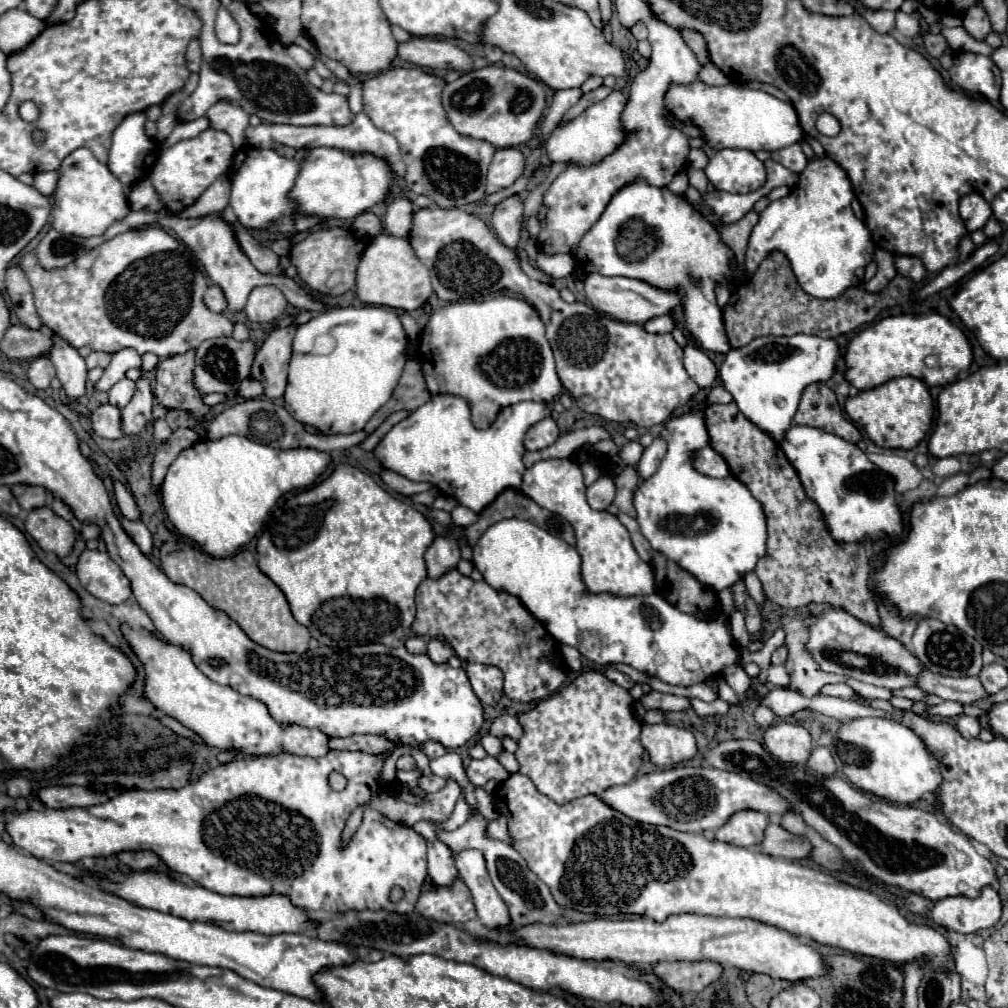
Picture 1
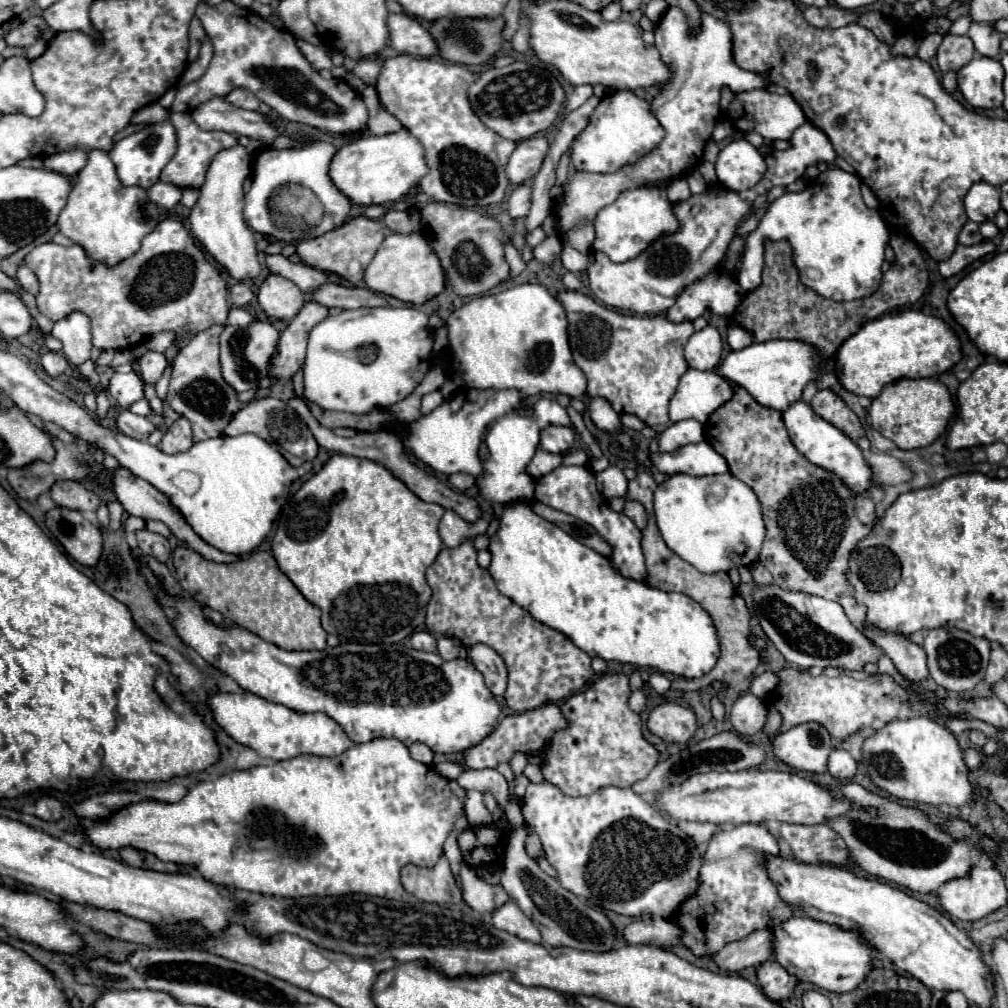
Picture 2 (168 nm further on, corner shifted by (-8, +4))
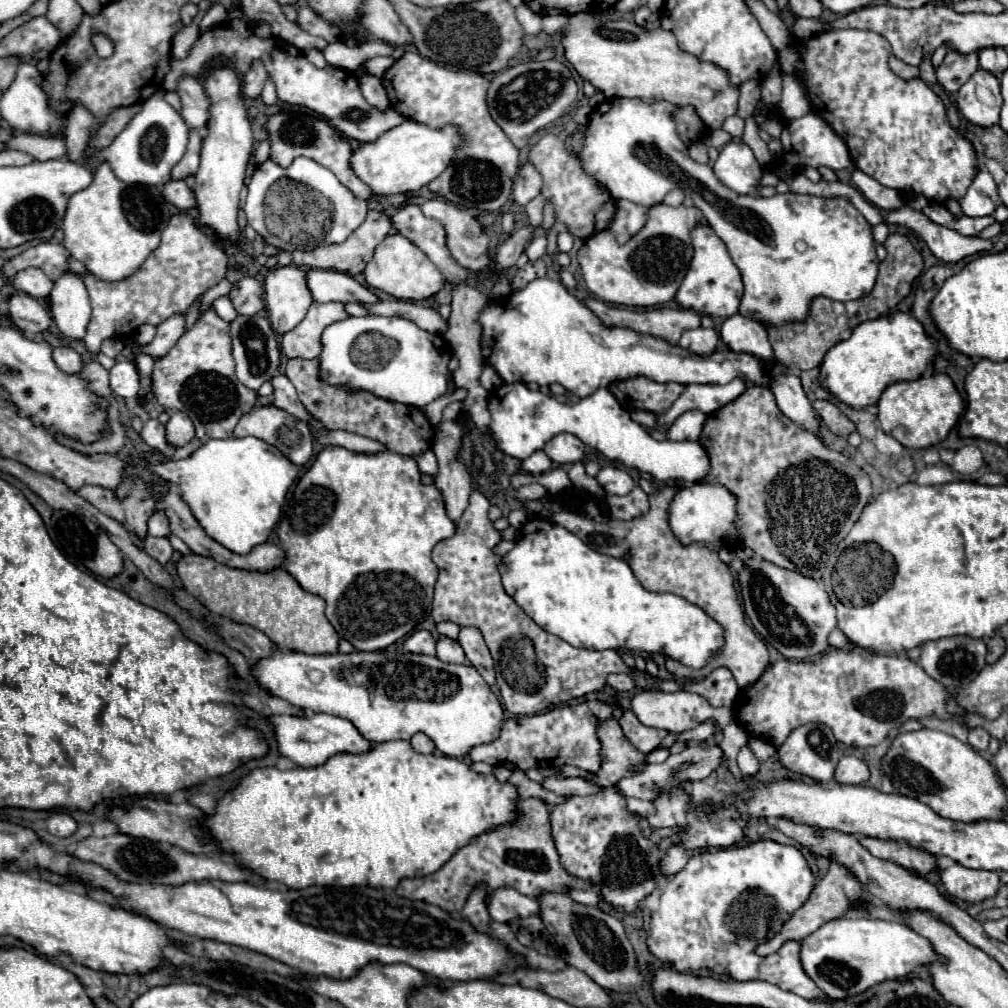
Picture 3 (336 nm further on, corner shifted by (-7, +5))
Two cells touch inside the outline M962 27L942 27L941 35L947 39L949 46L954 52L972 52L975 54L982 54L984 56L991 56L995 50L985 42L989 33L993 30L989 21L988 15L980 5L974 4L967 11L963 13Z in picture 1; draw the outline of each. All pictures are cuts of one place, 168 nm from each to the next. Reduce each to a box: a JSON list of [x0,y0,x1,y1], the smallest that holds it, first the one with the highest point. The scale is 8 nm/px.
[[963,4,993,41],[941,27,995,56]]

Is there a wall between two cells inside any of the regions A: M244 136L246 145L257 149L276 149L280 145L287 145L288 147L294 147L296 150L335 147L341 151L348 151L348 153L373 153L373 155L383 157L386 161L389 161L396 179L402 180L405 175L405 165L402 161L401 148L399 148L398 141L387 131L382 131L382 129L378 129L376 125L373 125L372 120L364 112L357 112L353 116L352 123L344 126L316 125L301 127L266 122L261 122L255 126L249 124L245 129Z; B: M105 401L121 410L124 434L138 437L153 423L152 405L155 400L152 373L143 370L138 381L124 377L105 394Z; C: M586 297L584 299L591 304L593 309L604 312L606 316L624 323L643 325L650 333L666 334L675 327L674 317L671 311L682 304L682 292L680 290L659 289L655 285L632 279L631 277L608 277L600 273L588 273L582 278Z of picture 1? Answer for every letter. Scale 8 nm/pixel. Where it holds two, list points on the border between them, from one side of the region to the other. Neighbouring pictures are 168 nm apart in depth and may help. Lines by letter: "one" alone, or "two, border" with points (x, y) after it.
A: one
B: two, border (135, 381), (135, 389), (132, 396), (121, 410)
C: two, border (670, 313), (667, 312), (654, 316), (643, 325)

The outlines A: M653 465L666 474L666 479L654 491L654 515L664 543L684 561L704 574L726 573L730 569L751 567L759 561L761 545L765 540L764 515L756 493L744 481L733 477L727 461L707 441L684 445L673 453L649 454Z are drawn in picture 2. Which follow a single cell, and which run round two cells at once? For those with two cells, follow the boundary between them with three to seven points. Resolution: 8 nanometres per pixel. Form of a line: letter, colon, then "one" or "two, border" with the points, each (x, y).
A: two, border (729, 472), (700, 476), (685, 472), (674, 472), (667, 475)

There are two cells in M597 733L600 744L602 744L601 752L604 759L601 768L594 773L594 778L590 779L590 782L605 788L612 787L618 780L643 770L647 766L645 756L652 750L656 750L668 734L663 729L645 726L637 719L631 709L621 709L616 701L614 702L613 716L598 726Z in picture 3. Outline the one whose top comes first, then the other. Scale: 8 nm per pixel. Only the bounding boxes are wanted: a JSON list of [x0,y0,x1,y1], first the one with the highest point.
[[590,701,647,788],[619,709,668,754]]

